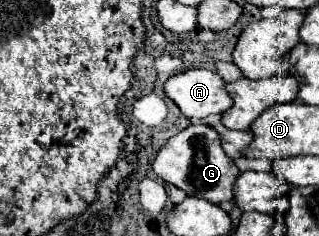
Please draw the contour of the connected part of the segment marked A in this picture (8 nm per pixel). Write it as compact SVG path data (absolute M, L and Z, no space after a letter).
M187 69L169 77L163 83L163 93L189 119L205 119L231 107L225 81L209 69Z

